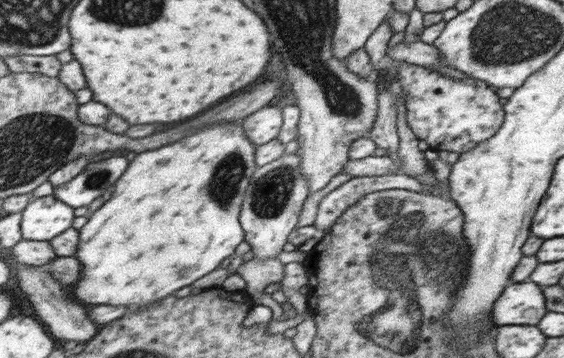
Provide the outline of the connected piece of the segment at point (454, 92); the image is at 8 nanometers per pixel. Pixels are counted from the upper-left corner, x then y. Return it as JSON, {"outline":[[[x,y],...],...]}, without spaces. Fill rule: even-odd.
{"outline":[[[399,62],[396,67],[397,80],[401,85],[401,92],[405,95],[405,123],[418,140],[424,141],[433,151],[453,151],[453,153],[466,153],[474,149],[479,142],[491,138],[502,125],[503,112],[497,95],[493,90],[487,89],[483,81],[472,79],[453,80],[447,76],[441,76],[437,72],[429,72],[423,66],[411,65]]]}

